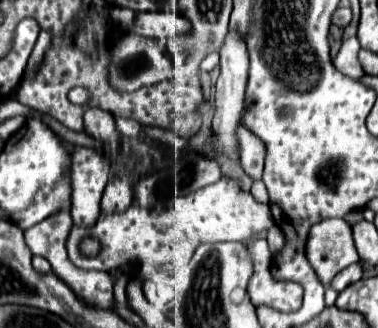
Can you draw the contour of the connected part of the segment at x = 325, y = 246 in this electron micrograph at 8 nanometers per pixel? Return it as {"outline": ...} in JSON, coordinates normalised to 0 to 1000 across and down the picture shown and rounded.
{"outline":[[[881,665],[833,683],[812,726],[812,787],[854,872],[870,872],[886,835],[923,805],[950,799],[929,689],[913,671]]]}

